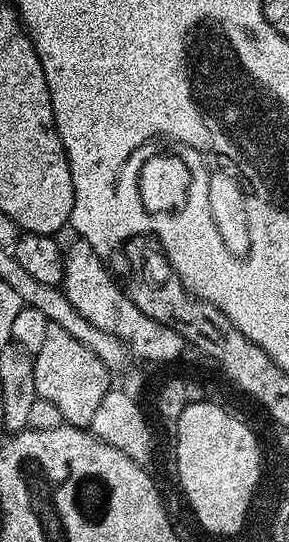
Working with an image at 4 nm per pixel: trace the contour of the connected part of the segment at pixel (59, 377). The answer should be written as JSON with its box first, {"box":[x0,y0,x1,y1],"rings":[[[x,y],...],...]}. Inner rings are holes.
{"box":[33,326,111,429],"rings":[[[56,326],[50,327],[47,342],[33,356],[33,365],[37,395],[47,398],[61,411],[66,425],[88,429],[99,402],[103,402],[111,387],[108,366],[67,330]]]}

